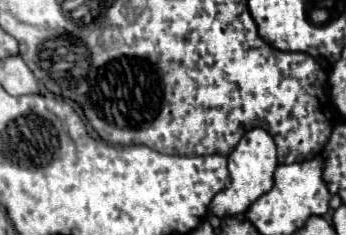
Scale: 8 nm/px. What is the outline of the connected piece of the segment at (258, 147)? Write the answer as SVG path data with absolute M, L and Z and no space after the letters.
M253 128L249 130L237 148L229 154L229 174L231 174L231 186L221 190L213 202L211 202L211 214L217 218L227 218L227 216L237 216L245 214L249 206L269 192L273 188L273 172L277 168L277 150L273 138L263 130L263 128Z

